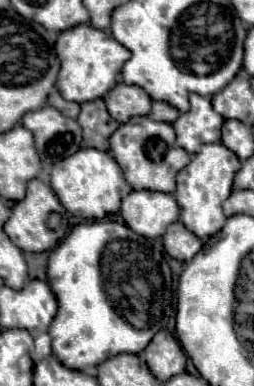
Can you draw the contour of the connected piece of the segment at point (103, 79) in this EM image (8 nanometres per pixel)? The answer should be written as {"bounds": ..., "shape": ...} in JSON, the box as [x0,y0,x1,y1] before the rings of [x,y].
{"bounds":[56,24,130,104],"shape":[[[80,24],[66,32],[60,32],[56,40],[56,54],[60,60],[56,86],[64,100],[78,104],[104,98],[106,92],[114,88],[122,64],[130,58],[130,52],[126,52],[126,48],[122,48],[122,44],[118,44],[108,32],[92,28],[90,24]]]}

